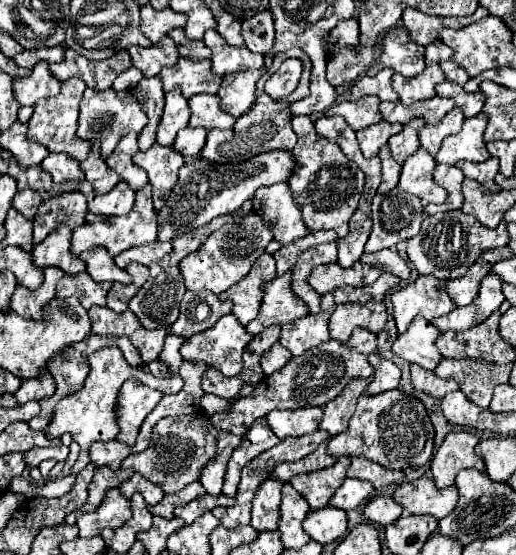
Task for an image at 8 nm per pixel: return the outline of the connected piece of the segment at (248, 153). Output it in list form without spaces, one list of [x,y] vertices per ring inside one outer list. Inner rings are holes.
[[[288,49],[284,53],[278,53],[274,57],[274,63],[272,67],[260,77],[260,81],[256,83],[256,99],[254,99],[254,107],[236,119],[234,127],[228,129],[228,131],[220,131],[220,129],[214,129],[214,131],[208,131],[208,139],[206,139],[206,145],[202,147],[200,151],[200,157],[210,161],[210,163],[218,163],[218,161],[234,161],[234,163],[242,163],[242,159],[250,159],[254,155],[260,155],[260,153],[266,153],[266,151],[272,151],[272,149],[294,149],[296,145],[296,135],[292,131],[292,125],[290,125],[290,107],[294,101],[300,101],[304,97],[310,95],[310,89],[308,89],[308,83],[310,83],[310,73],[312,73],[312,63],[310,59],[300,51],[300,49]],[[288,57],[298,57],[302,63],[304,63],[304,73],[302,73],[302,79],[300,79],[300,85],[298,89],[294,91],[294,95],[288,99],[288,101],[272,101],[266,93],[264,93],[264,83],[270,79],[270,75],[288,59]]]

